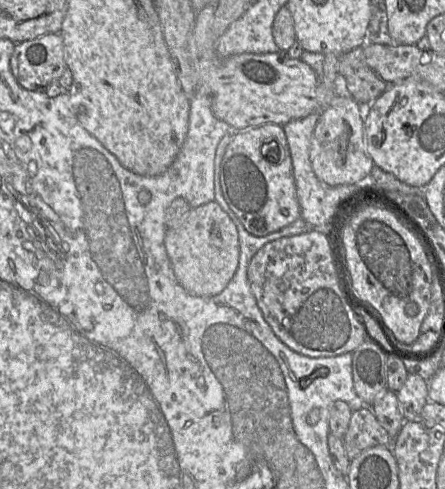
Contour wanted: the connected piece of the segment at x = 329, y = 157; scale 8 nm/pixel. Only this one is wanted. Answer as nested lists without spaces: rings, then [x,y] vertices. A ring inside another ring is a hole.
[[[335,95],[333,102],[319,117],[310,146],[310,162],[320,181],[329,186],[354,184],[365,179],[374,166],[364,140],[364,118],[369,105],[362,105],[351,96]]]

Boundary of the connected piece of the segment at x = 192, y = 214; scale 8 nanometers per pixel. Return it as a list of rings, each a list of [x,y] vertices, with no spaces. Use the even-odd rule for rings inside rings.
[[[215,201],[190,208],[189,213],[177,226],[167,229],[165,247],[176,279],[192,295],[212,297],[220,294],[228,286],[238,268],[239,241],[236,227]]]

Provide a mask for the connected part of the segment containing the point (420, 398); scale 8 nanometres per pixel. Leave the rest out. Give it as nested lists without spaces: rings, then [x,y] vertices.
[[[408,373],[403,386],[396,392],[400,412],[405,421],[421,422],[421,411],[428,400],[428,381],[416,373]]]

